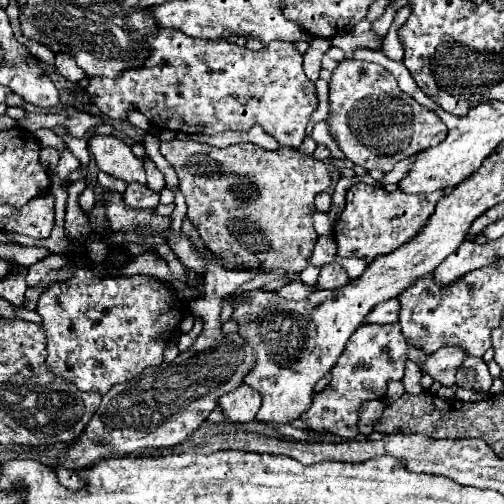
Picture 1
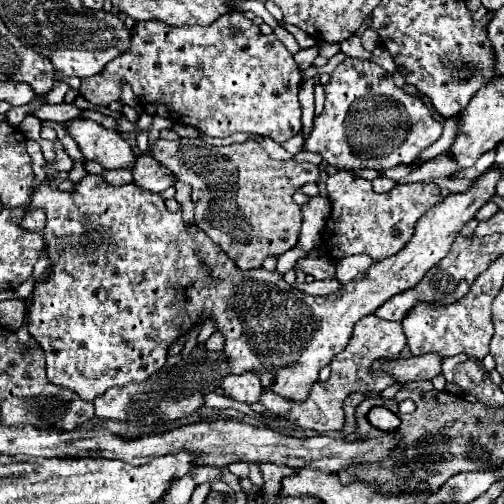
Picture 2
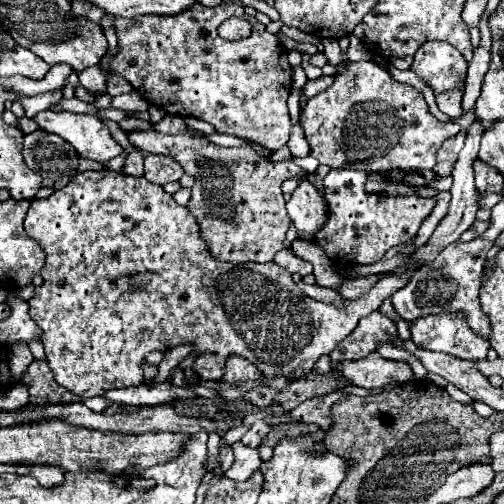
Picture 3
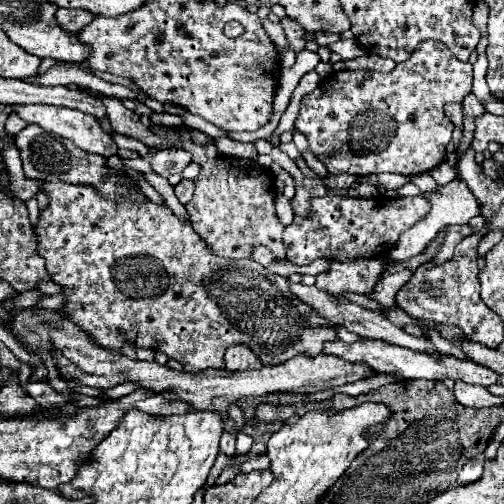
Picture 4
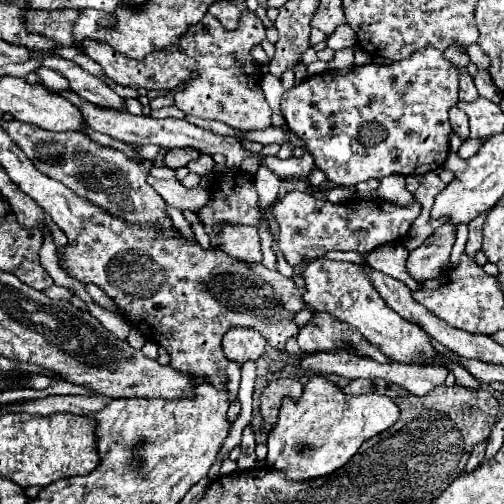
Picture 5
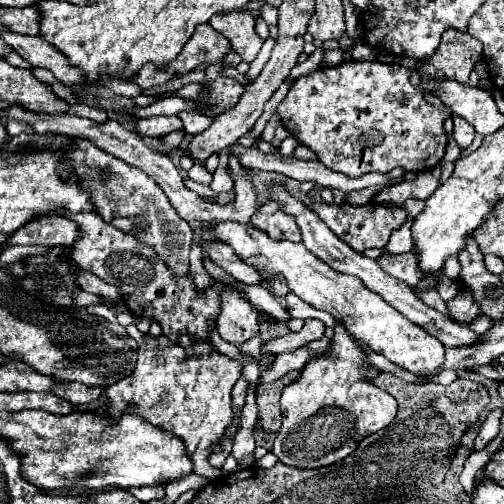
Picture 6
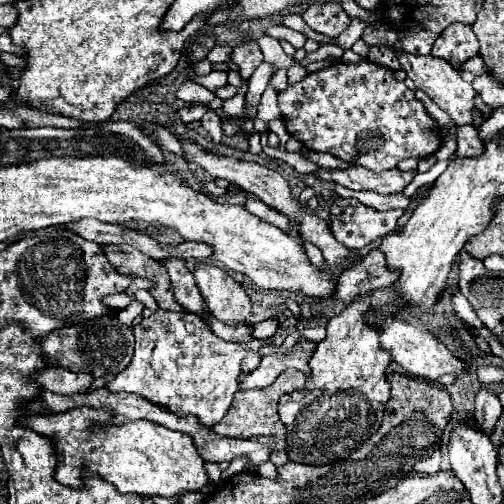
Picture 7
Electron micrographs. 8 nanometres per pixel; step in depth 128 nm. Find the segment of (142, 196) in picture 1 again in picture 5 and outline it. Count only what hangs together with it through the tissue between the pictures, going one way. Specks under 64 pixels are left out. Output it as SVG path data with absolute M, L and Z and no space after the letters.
M176 148L176 150L168 150L164 156L164 164L168 168L180 168L186 166L190 160L196 160L200 154L200 150L196 148Z

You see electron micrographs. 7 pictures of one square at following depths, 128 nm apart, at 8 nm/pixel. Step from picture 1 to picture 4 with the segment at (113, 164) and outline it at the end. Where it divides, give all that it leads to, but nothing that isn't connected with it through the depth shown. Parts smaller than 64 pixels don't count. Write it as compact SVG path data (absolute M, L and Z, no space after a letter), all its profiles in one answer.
M12 104L12 110L28 124L38 124L42 126L46 132L52 132L56 136L64 136L68 140L72 140L78 148L84 148L86 152L92 154L102 154L102 156L112 156L118 152L118 146L114 144L112 136L108 136L100 124L96 122L94 116L88 116L84 112L76 112L72 108L64 108L64 106L48 106L48 104Z

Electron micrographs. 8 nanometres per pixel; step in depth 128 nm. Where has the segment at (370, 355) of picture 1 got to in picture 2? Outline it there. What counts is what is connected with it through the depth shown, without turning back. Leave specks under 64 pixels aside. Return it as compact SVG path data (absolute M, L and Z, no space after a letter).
M376 314L364 316L360 322L356 322L354 334L348 342L348 346L330 362L332 374L326 382L314 382L312 390L308 394L308 400L304 402L296 402L296 400L288 400L284 396L278 396L274 392L264 390L260 396L260 404L270 410L272 414L286 418L290 422L294 422L300 428L310 428L310 430L318 430L318 432L334 432L340 430L344 424L344 412L342 412L342 400L352 394L352 392L382 392L386 386L394 384L392 376L388 374L372 374L370 366L376 358L398 358L400 350L406 344L406 336L402 332L402 324L400 322L388 322L384 318L378 318Z

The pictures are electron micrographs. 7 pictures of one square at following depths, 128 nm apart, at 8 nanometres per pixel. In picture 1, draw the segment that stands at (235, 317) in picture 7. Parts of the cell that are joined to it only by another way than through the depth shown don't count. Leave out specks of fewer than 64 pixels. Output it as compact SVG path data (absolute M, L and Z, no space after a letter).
M240 384L238 388L220 398L220 406L230 422L254 420L260 410L260 402L262 402L260 394L256 394L256 390L250 388L248 384Z

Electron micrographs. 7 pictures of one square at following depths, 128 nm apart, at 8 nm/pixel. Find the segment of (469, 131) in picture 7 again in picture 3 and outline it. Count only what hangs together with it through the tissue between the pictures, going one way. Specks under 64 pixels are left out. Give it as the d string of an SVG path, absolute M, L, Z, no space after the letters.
M444 92L436 96L438 108L452 120L462 116L462 92Z

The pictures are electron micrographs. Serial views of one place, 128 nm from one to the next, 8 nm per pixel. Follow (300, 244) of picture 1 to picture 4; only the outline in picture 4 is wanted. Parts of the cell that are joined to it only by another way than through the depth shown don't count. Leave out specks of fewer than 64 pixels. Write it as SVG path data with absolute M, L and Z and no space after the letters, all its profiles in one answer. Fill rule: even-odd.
M98 94L96 96L104 106L106 106L106 112L108 112L108 118L110 118L110 124L116 132L120 134L126 134L126 136L132 136L136 140L142 140L146 146L150 148L156 148L156 140L152 140L152 136L148 136L148 128L140 122L140 118L128 110L120 98L114 98L114 96L102 96ZM186 148L192 152L192 162L202 166L196 178L196 190L192 202L186 204L190 222L208 248L224 258L250 258L250 250L256 244L268 246L276 258L286 256L282 244L284 224L274 210L274 176L256 162L238 162L218 154L216 148Z

